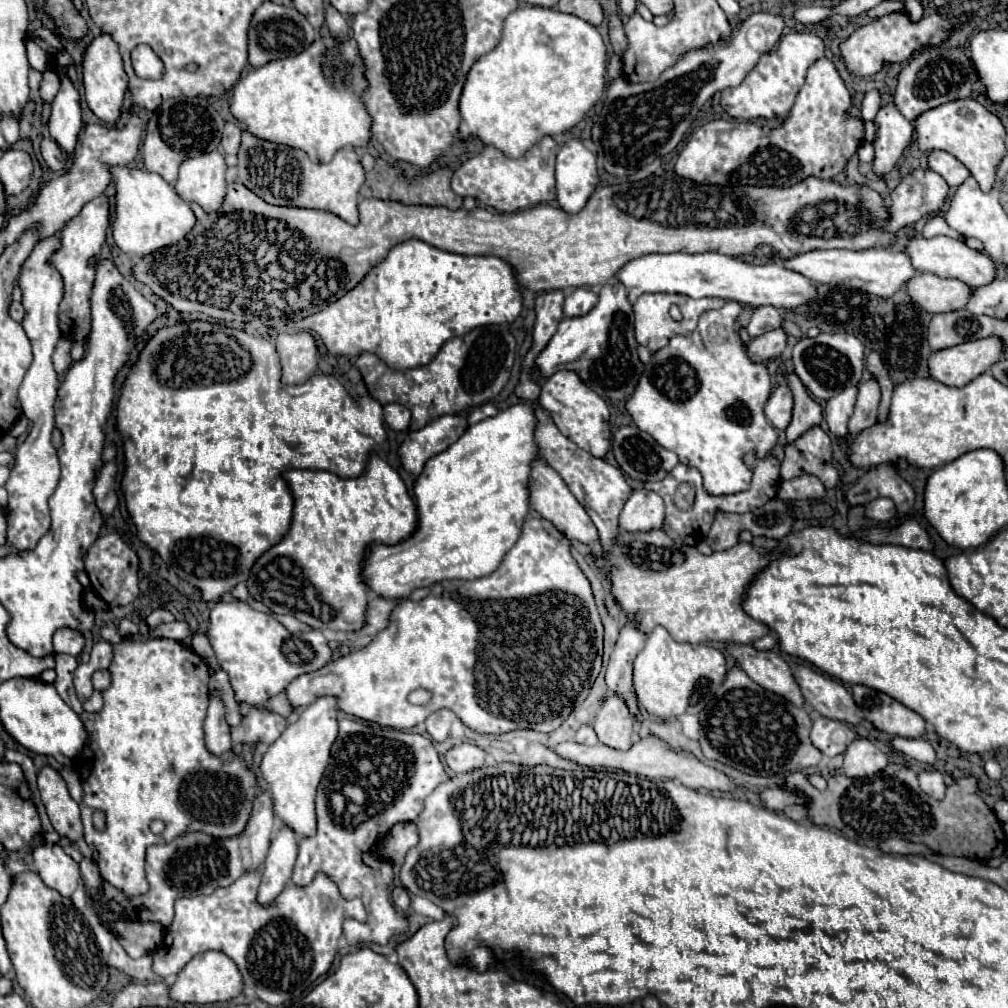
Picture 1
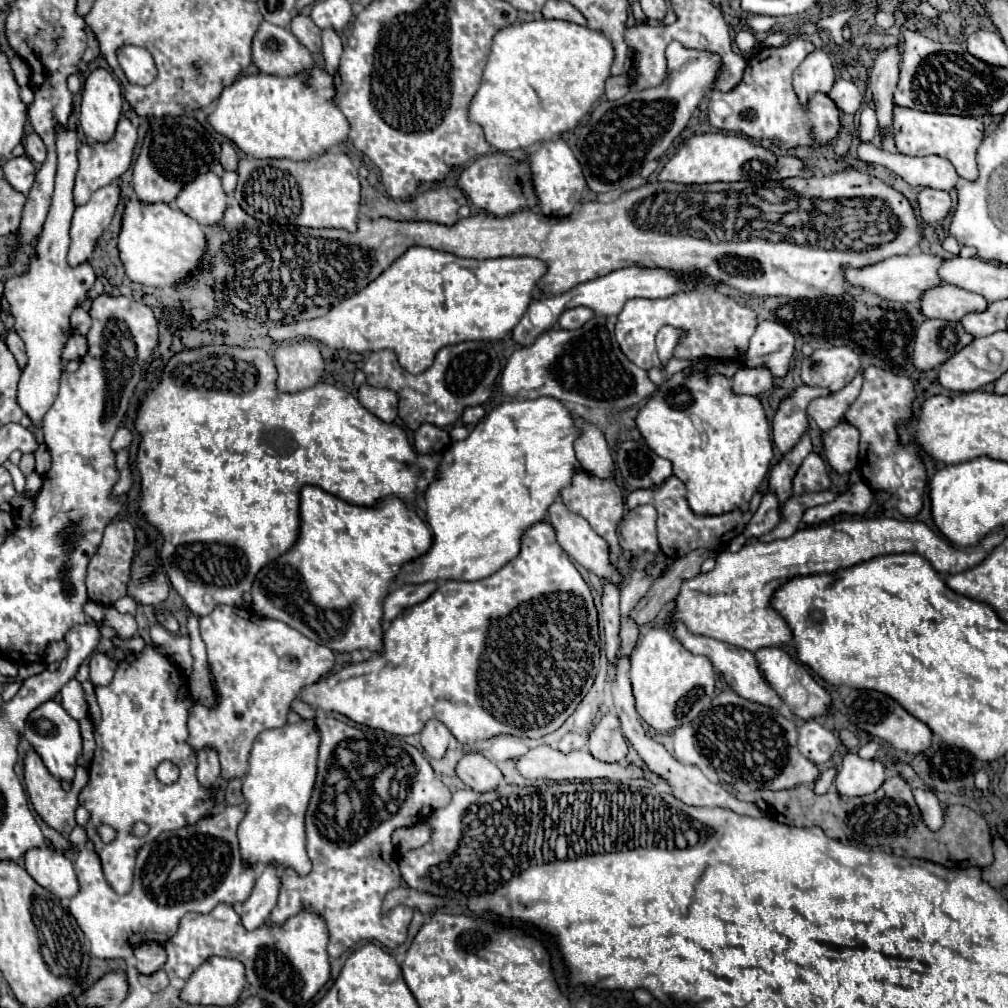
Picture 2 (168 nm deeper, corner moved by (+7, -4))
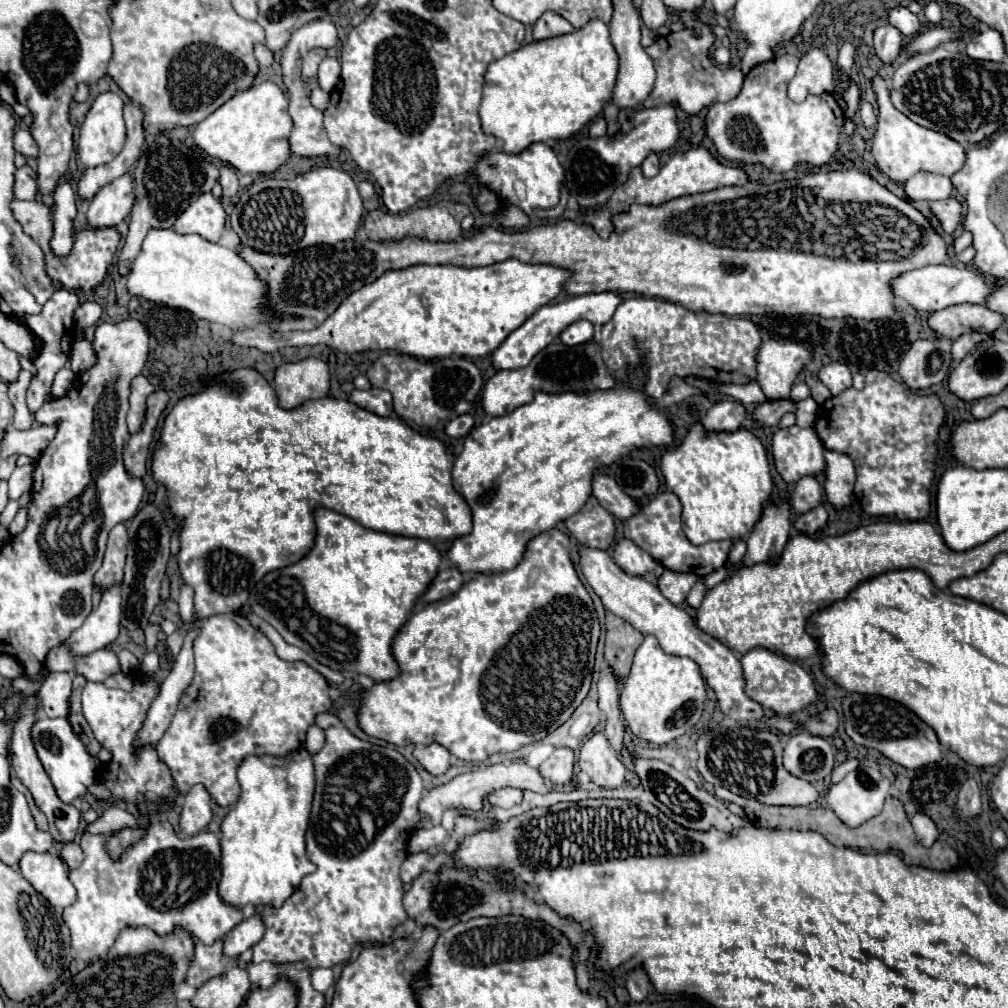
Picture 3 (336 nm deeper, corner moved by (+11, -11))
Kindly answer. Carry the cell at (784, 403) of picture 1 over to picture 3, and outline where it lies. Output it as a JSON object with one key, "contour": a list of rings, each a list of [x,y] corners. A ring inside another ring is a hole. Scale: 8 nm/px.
{"contour":[[[778,428],[772,438],[772,456],[778,474],[794,484],[804,474],[816,476],[826,468],[824,446],[814,428]]]}

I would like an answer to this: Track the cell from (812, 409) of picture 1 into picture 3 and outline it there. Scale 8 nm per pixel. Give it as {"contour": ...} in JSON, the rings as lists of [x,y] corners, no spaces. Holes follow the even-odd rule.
{"contour":[[[780,500],[778,504],[766,506],[762,510],[760,520],[746,538],[748,544],[744,556],[746,566],[756,562],[776,560],[780,556],[790,532],[790,514],[792,514],[792,506],[788,500]]]}

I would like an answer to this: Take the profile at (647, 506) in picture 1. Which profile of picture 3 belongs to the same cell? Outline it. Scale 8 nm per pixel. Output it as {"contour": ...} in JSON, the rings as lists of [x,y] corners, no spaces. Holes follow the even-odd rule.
{"contour":[[[622,538],[616,542],[614,562],[626,574],[632,574],[632,576],[642,576],[646,572],[652,572],[658,566],[658,562],[646,550],[642,550],[638,544],[634,544],[630,538]]]}

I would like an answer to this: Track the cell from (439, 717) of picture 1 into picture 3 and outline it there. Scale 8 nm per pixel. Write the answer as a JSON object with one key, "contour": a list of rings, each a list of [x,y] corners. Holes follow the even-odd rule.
{"contour":[[[438,742],[428,746],[416,746],[414,756],[430,774],[436,774],[436,776],[444,774],[450,766],[450,752]]]}

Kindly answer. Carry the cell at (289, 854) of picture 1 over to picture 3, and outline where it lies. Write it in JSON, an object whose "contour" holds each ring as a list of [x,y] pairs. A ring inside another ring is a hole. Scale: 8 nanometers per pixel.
{"contour":[[[254,912],[250,918],[242,920],[228,932],[228,936],[224,938],[224,954],[228,954],[230,958],[238,958],[262,936],[264,936],[264,922],[260,914]]]}

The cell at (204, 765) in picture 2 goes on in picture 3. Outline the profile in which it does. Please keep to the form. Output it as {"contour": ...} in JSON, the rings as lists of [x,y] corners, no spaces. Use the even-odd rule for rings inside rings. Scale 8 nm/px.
{"contour":[[[196,784],[184,796],[184,808],[180,818],[180,828],[184,834],[192,836],[198,834],[202,828],[208,826],[212,818],[212,796],[204,784]]]}

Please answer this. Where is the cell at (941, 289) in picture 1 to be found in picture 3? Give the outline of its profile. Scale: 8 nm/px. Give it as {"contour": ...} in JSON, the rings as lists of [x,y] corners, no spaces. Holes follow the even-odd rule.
{"contour":[[[956,304],[928,316],[928,326],[940,336],[956,340],[968,330],[994,332],[1002,324],[1002,314],[988,310],[984,304]]]}

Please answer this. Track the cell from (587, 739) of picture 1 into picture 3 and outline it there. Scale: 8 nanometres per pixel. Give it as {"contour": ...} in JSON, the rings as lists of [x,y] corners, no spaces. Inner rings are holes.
{"contour":[[[556,748],[548,760],[544,760],[538,768],[540,774],[552,784],[564,784],[574,774],[574,754],[570,748]]]}

